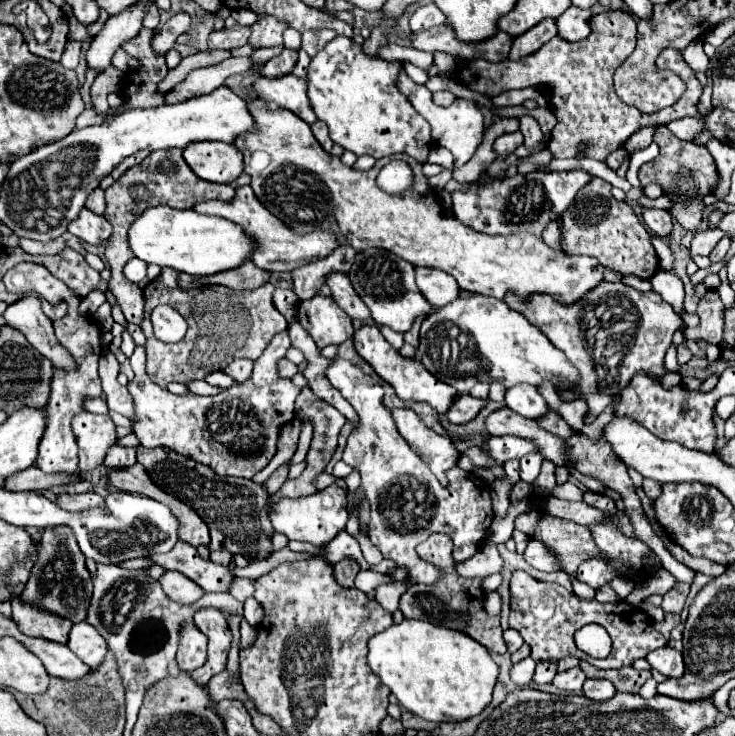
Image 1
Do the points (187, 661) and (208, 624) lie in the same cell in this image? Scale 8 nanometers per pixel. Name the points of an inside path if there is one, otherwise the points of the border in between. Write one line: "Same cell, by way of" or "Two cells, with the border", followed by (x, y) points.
Two cells, with the border (190, 674), (192, 671), (203, 667), (207, 661), (207, 637), (193, 622)

